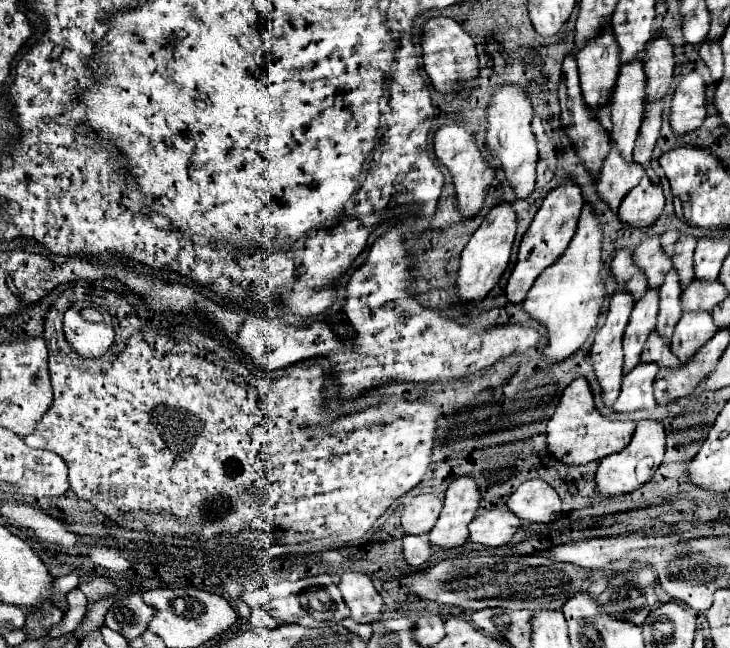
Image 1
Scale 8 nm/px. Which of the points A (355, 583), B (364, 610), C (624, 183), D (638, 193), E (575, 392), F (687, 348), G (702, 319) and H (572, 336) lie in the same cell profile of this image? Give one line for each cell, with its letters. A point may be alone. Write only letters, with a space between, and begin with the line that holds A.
A B
C
D
E
F G
H

